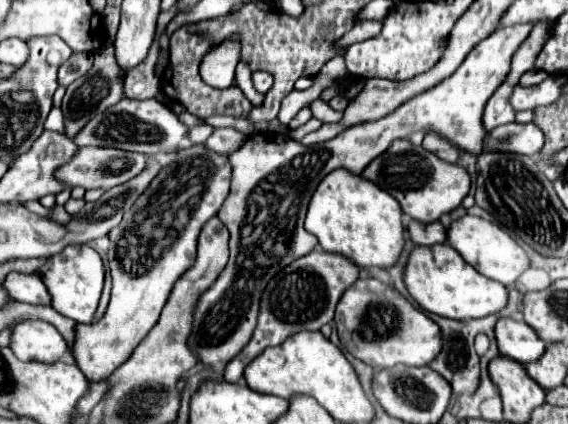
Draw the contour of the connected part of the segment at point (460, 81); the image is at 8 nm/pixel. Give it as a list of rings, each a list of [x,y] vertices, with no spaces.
[[[523,24],[497,28],[467,54],[455,74],[445,78],[433,90],[407,100],[377,122],[351,126],[329,142],[303,146],[289,138],[289,134],[257,132],[251,134],[251,138],[247,138],[243,146],[231,154],[231,190],[217,214],[231,232],[231,256],[217,282],[199,298],[195,306],[193,332],[189,338],[189,348],[203,364],[209,364],[215,372],[223,372],[225,364],[241,352],[255,330],[259,298],[267,282],[279,270],[283,270],[283,266],[309,254],[317,246],[317,238],[303,228],[303,220],[309,196],[329,172],[347,168],[353,174],[361,174],[371,160],[391,146],[393,140],[407,138],[417,130],[437,132],[465,152],[483,152],[483,108],[507,78],[511,58],[531,30],[533,26]]]

